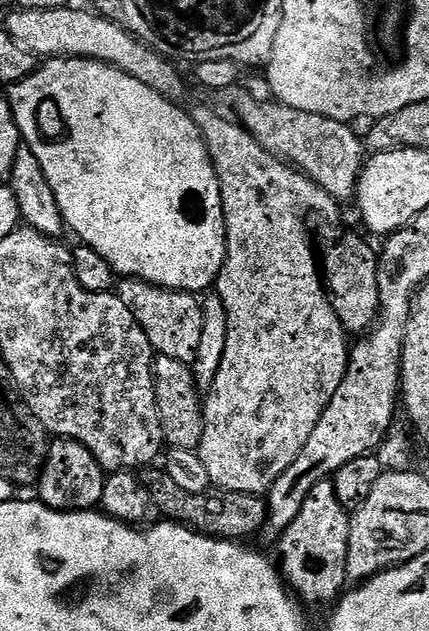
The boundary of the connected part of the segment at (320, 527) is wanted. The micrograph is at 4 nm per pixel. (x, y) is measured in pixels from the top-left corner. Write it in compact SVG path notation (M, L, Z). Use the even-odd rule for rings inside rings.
M326 480L316 484L306 503L302 503L298 519L294 519L294 523L279 534L279 572L284 584L305 606L316 605L319 601L335 602L345 592L344 581L349 580L346 551L351 526L349 510L338 503L331 480Z

